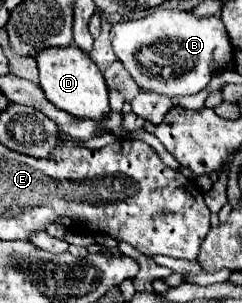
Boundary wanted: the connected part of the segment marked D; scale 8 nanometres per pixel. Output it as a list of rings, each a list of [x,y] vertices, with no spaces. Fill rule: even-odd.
[[[75,43],[65,49],[45,49],[35,57],[39,69],[39,85],[45,91],[45,97],[59,109],[79,117],[101,121],[109,113],[109,97],[107,83],[103,73],[91,61],[87,53],[83,53]]]

